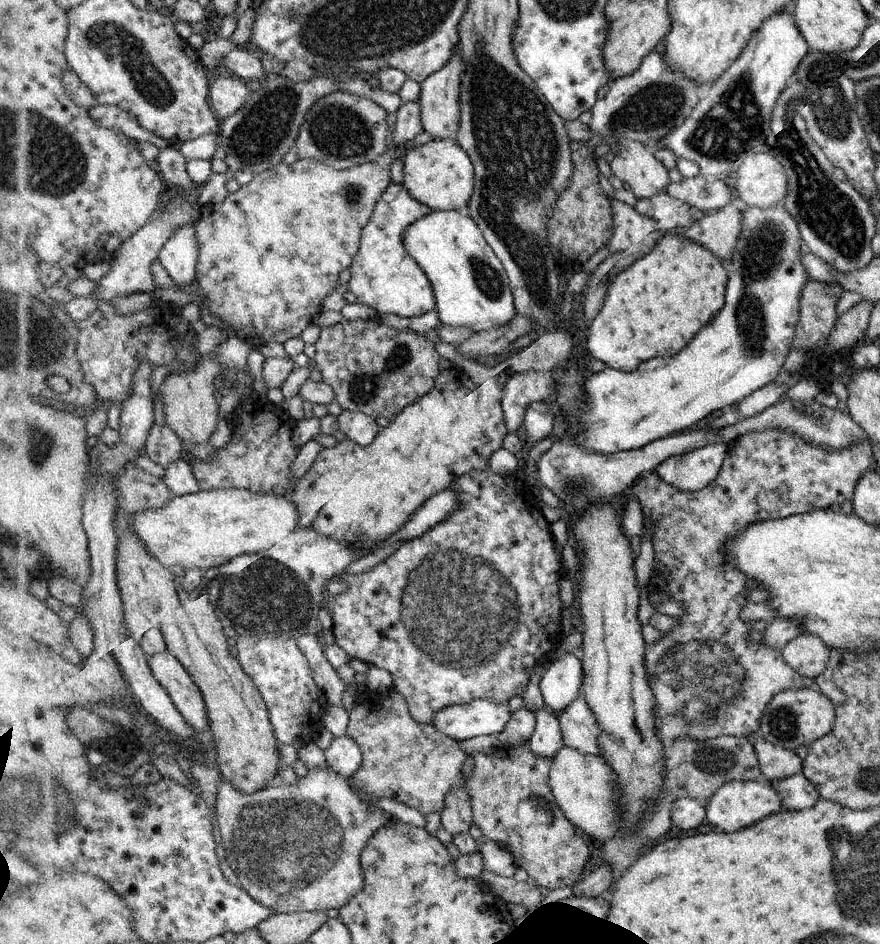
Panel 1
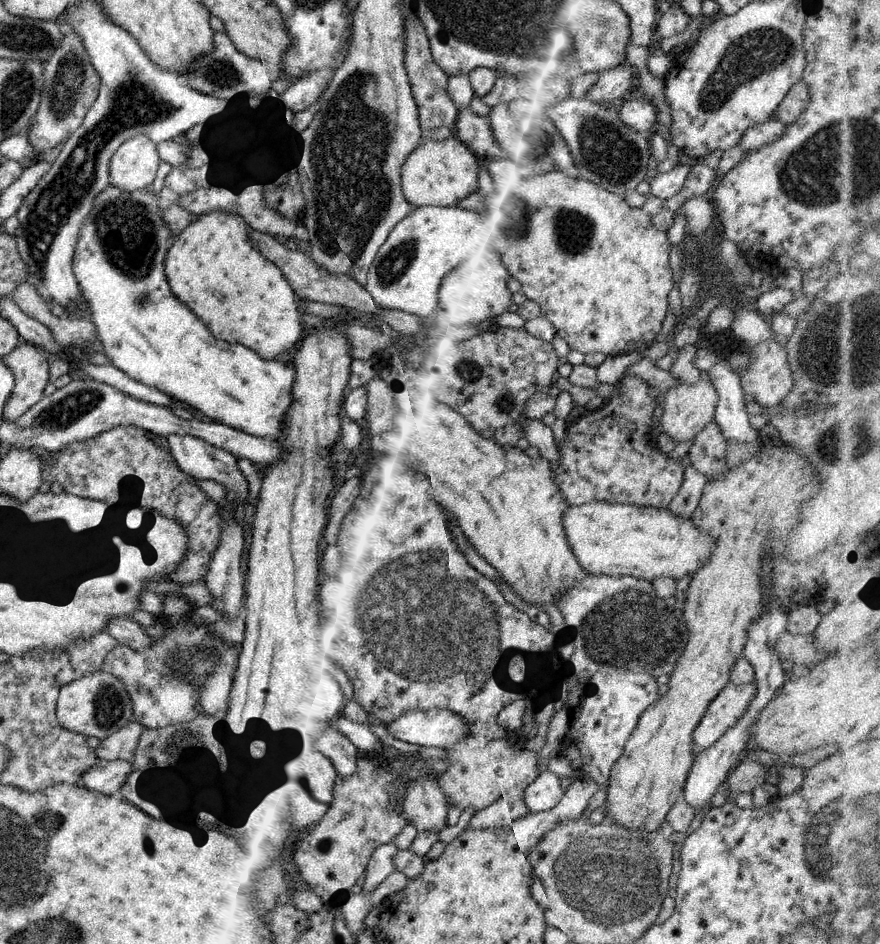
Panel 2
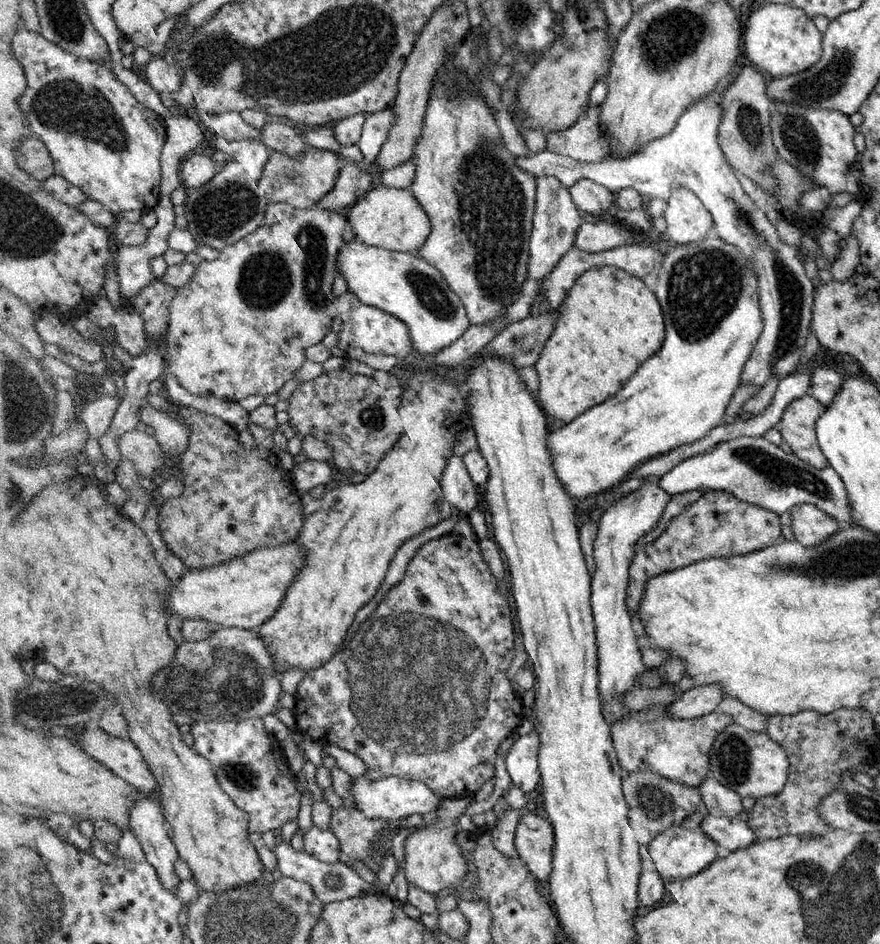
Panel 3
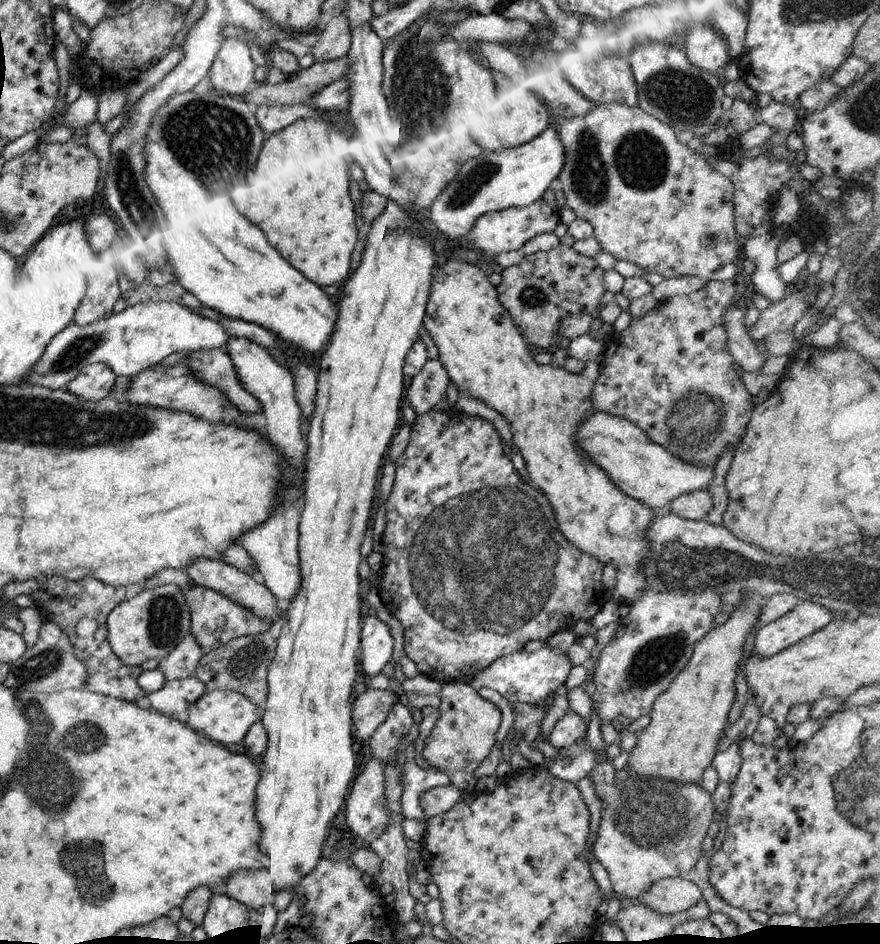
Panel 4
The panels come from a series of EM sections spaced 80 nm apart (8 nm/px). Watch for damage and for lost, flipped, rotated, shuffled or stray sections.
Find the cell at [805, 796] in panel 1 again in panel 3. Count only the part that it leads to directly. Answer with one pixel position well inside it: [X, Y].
[733, 833]

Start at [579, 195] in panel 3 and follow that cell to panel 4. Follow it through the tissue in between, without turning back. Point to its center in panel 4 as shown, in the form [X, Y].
[334, 42]

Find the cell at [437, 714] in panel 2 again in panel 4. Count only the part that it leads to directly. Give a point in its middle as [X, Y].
[533, 678]

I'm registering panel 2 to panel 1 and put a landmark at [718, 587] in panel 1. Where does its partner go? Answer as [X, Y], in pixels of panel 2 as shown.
[173, 575]

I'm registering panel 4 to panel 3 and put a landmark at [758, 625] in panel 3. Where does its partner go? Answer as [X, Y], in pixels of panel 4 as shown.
[137, 488]

